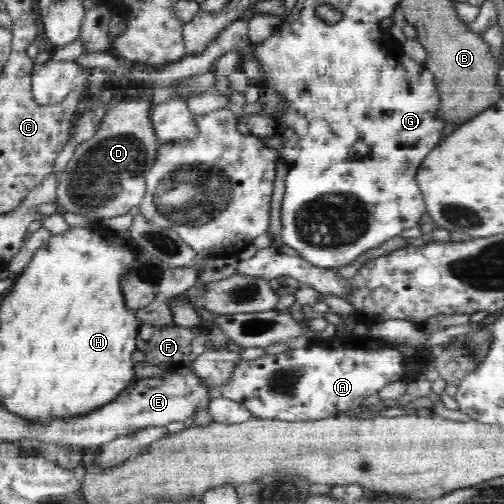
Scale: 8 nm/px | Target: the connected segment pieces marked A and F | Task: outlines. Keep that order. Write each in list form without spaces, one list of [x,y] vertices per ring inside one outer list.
[[[354,343],[341,347],[308,345],[275,355],[265,353],[258,359],[244,359],[236,365],[231,381],[220,387],[218,394],[246,406],[256,418],[286,422],[318,421],[338,415],[339,412],[358,411],[366,398],[378,396],[380,389],[391,384],[392,380],[403,380],[398,368],[406,366],[404,357],[393,345],[367,349]]]
[[[174,320],[169,325],[161,327],[140,322],[135,343],[136,348],[145,354],[146,361],[158,368],[172,371],[189,367],[189,364],[205,351],[220,350],[221,347],[232,346],[230,337],[218,326],[206,322],[202,326],[184,328],[178,326]]]

